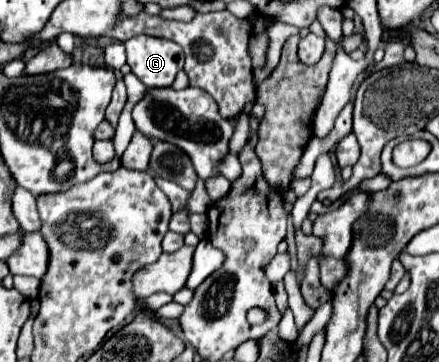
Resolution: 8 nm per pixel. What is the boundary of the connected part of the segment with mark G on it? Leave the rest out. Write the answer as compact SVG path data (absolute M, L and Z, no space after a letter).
M135 35L125 41L127 47L127 63L131 71L147 85L147 87L171 87L175 75L183 69L183 49L167 39L157 39L149 35Z

